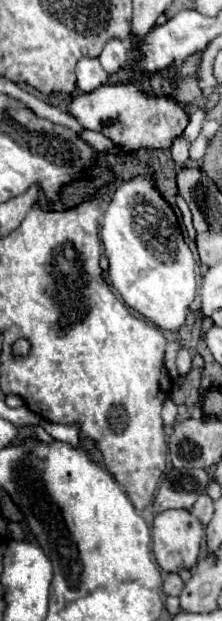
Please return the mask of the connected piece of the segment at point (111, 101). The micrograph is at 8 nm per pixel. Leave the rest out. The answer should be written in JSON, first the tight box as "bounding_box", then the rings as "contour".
{"bounding_box":[70,83,190,151],"contour":[[[106,83],[92,93],[84,93],[70,101],[70,113],[92,131],[106,135],[118,147],[126,151],[136,149],[170,149],[186,125],[190,123],[188,103],[174,99],[172,95],[150,95],[136,83]]]}

